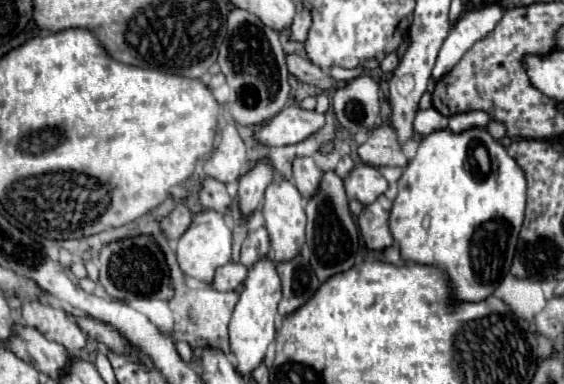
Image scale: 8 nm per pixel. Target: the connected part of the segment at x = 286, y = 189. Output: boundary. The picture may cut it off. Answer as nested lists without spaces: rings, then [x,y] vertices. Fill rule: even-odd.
[[[283,182],[283,184],[271,184],[265,192],[265,202],[263,202],[263,212],[265,212],[265,222],[271,238],[271,250],[275,262],[291,260],[301,252],[301,244],[305,244],[305,208],[303,208],[303,198],[299,190],[293,186],[293,182]]]

